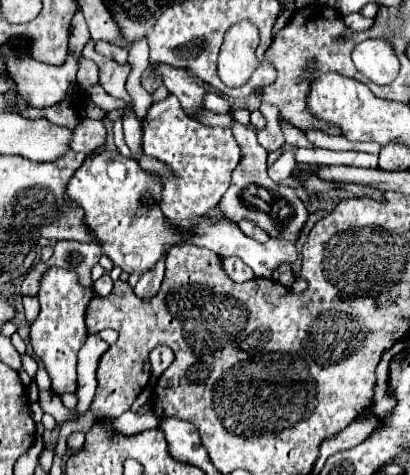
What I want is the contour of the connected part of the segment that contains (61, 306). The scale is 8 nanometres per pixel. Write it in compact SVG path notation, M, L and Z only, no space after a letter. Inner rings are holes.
M49 268L39 282L37 292L41 312L31 326L31 346L35 356L43 362L47 374L53 380L53 392L65 394L75 392L77 388L77 352L87 340L87 326L85 326L85 310L93 298L89 288L79 286L77 272L63 270L63 268Z

